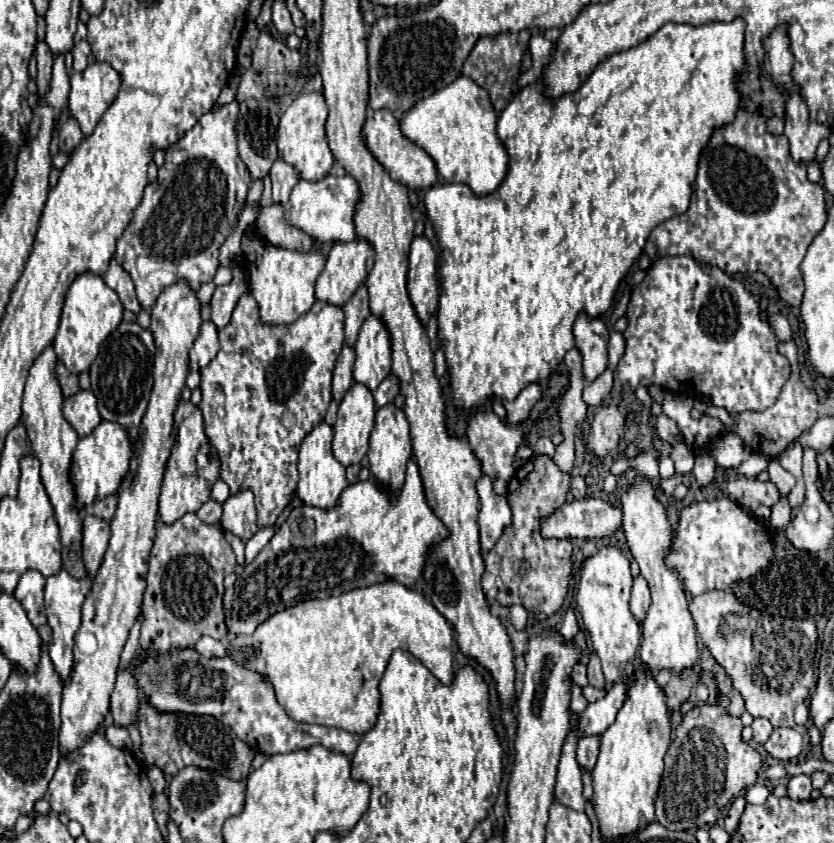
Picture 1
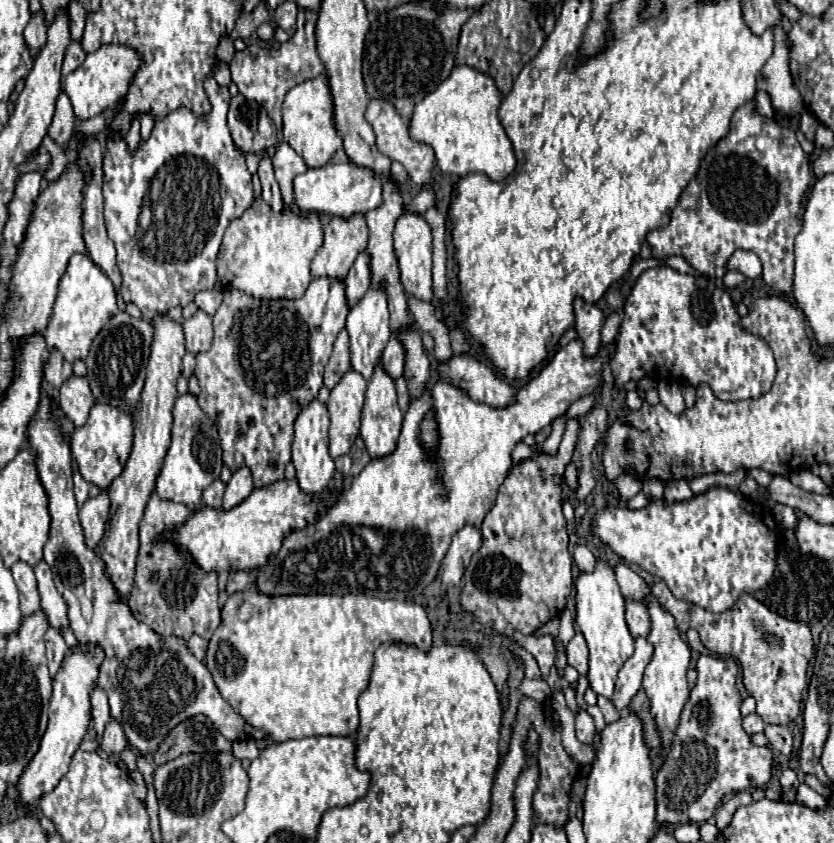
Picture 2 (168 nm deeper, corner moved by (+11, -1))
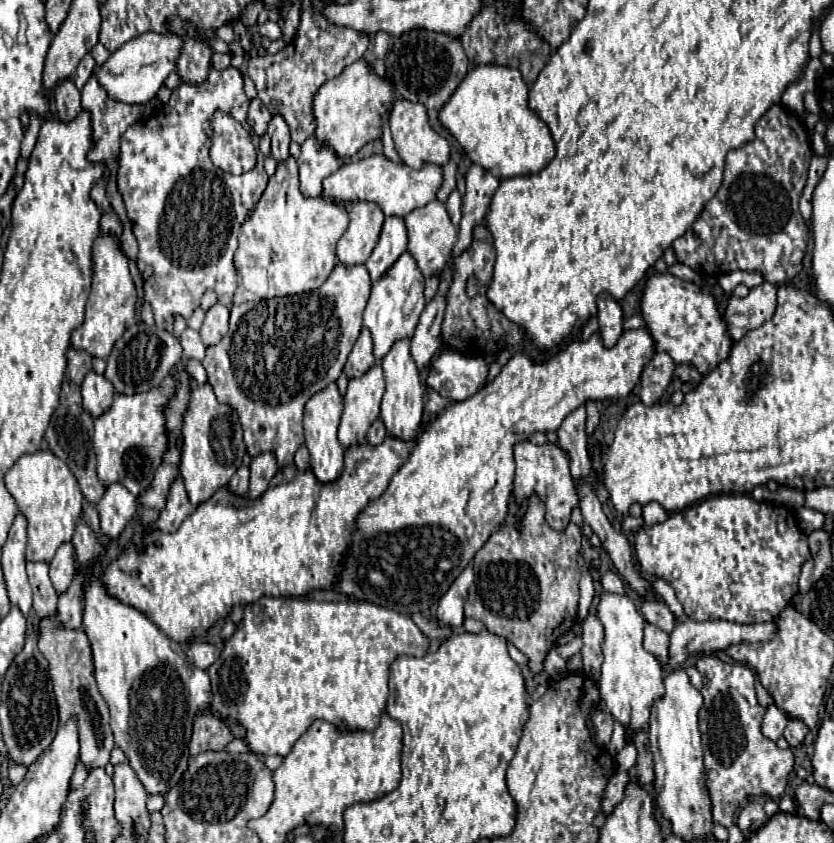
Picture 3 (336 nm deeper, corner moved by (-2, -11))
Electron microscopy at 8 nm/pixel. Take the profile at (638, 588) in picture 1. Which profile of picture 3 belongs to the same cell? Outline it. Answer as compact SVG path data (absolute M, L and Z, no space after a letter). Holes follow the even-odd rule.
M647 623L643 645L651 655L655 655L663 663L667 659L667 651L669 651L669 635L665 631L661 631L659 627L653 627Z

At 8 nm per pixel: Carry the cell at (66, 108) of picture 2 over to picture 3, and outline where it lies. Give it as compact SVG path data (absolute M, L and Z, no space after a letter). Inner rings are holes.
M63 79L53 89L53 99L55 99L55 111L57 111L59 119L71 121L79 115L79 111L81 111L81 93L73 85L71 79Z

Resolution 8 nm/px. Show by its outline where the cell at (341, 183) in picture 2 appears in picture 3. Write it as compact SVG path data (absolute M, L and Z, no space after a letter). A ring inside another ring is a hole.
M371 155L359 161L345 163L333 175L329 175L323 181L323 197L339 203L349 203L349 201L353 203L359 199L373 201L379 203L379 207L387 217L389 215L405 217L409 211L417 207L425 207L429 201L433 201L441 183L443 183L443 169L437 167L435 163L425 163L419 171L415 171L407 165L393 163L385 155Z

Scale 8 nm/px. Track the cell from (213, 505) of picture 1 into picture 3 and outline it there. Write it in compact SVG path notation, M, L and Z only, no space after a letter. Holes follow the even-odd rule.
M241 465L235 475L231 477L229 481L229 489L235 493L235 495L245 495L247 489L249 489L249 467Z

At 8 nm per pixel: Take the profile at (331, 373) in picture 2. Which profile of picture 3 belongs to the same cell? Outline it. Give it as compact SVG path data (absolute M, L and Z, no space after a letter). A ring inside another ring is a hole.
M363 327L357 343L353 345L353 349L349 353L349 359L347 359L347 365L345 365L345 373L347 373L349 379L351 377L359 377L375 363L377 363L377 359L373 355L373 339L369 335L369 329Z

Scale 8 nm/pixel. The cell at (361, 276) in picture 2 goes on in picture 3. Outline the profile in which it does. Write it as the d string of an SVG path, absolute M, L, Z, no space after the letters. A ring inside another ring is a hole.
M387 217L383 223L381 237L371 257L367 259L367 269L371 273L371 281L379 279L407 249L407 227L401 217Z

